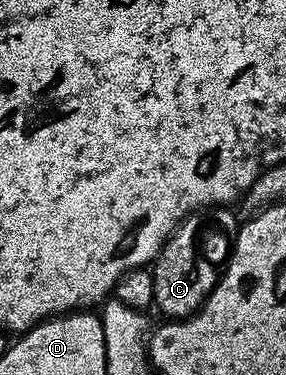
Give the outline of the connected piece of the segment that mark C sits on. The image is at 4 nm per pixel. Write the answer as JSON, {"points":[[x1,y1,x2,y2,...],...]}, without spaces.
{"points":[[203,214,186,216,175,228,163,248,156,254,149,271,153,278,154,307,164,312,164,317,181,320,192,316,203,305,205,298,215,288,220,273,200,253,200,244,209,229]]}

